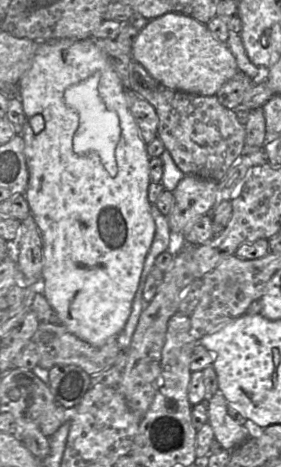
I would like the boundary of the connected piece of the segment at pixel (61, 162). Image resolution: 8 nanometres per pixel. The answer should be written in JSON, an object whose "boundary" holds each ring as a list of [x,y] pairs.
{"boundary":[[[93,37],[38,41],[31,66],[19,79],[17,96],[21,100],[25,114],[25,123],[20,135],[24,140],[24,154],[29,171],[24,197],[43,241],[41,292],[68,331],[93,346],[101,347],[125,327],[139,286],[145,258],[155,236],[155,222],[151,215],[151,203],[148,200],[150,157],[146,143],[141,138],[137,123],[129,111],[126,88]]]}

